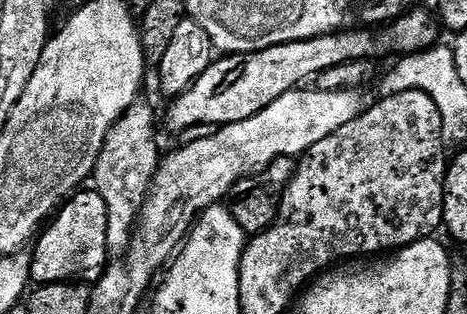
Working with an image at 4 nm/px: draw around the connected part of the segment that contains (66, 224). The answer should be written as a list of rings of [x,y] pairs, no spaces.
[[[94,189],[77,190],[39,232],[34,243],[36,251],[31,252],[32,279],[40,285],[73,281],[95,284],[110,259],[106,245],[107,224],[106,201],[102,201],[100,194]]]

